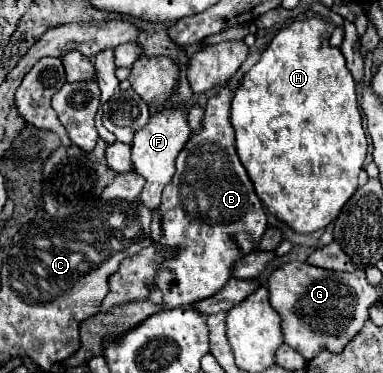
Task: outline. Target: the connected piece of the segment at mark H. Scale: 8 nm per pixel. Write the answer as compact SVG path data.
M307 18L303 22L297 20L291 26L283 28L271 40L271 44L267 46L267 50L261 54L259 62L245 74L243 84L237 88L237 92L233 96L233 102L231 102L231 124L235 128L235 148L237 148L237 156L239 156L241 164L245 166L245 170L247 170L247 174L249 174L253 186L255 186L255 192L257 192L259 200L263 202L263 206L273 216L277 216L281 222L285 222L297 234L311 234L311 232L323 230L327 224L331 224L339 216L343 204L357 190L357 176L359 176L359 172L363 168L363 162L365 162L365 156L367 156L367 138L365 138L363 118L361 118L359 104L357 104L355 82L353 82L351 72L345 66L345 58L343 58L341 50L329 46L329 42L327 42L329 36L331 36L331 32L333 32L333 26L331 24L325 24L319 18Z

